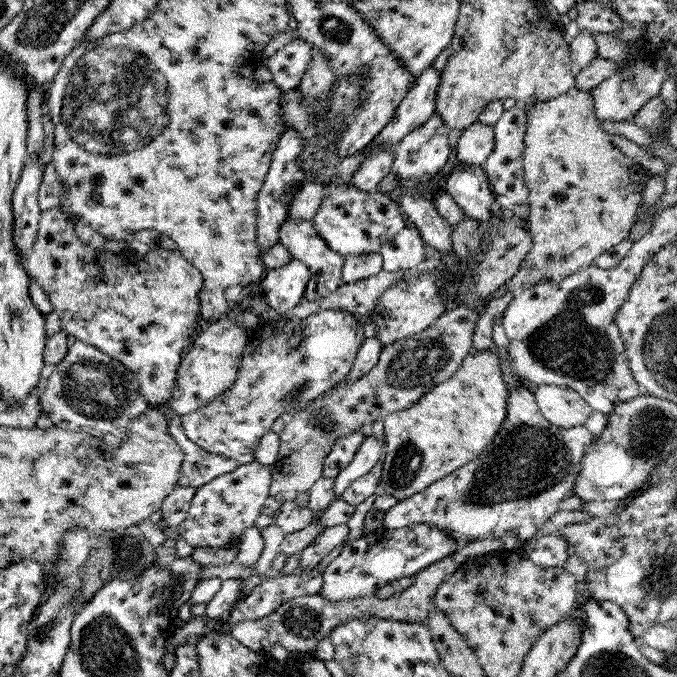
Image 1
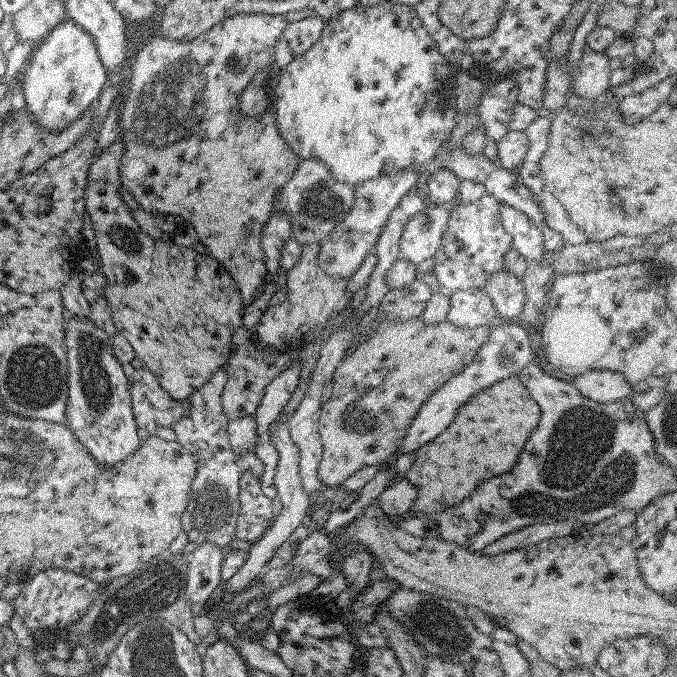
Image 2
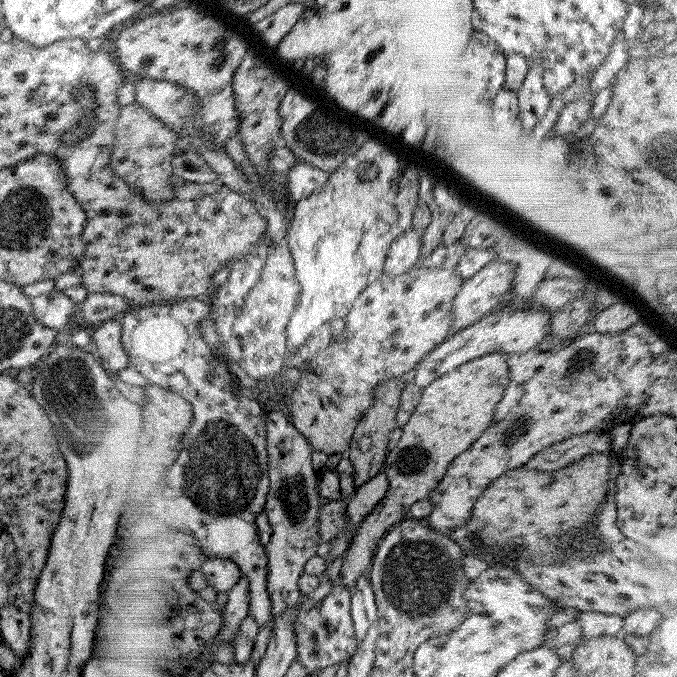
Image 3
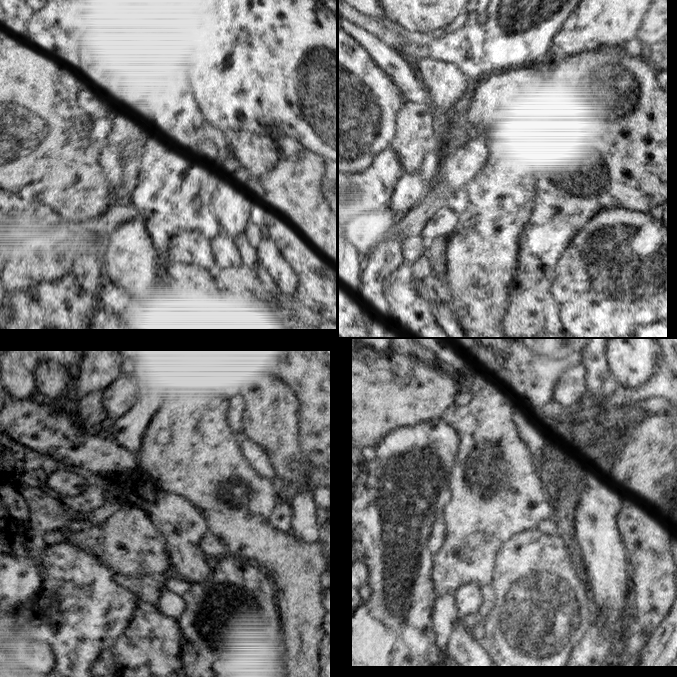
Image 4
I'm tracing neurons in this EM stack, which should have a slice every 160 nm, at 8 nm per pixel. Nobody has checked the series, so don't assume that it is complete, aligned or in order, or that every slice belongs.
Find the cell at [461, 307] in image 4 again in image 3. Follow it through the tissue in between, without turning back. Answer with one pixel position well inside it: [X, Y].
[142, 155]

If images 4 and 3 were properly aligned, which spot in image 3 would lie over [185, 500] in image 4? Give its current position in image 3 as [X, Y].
[460, 459]

